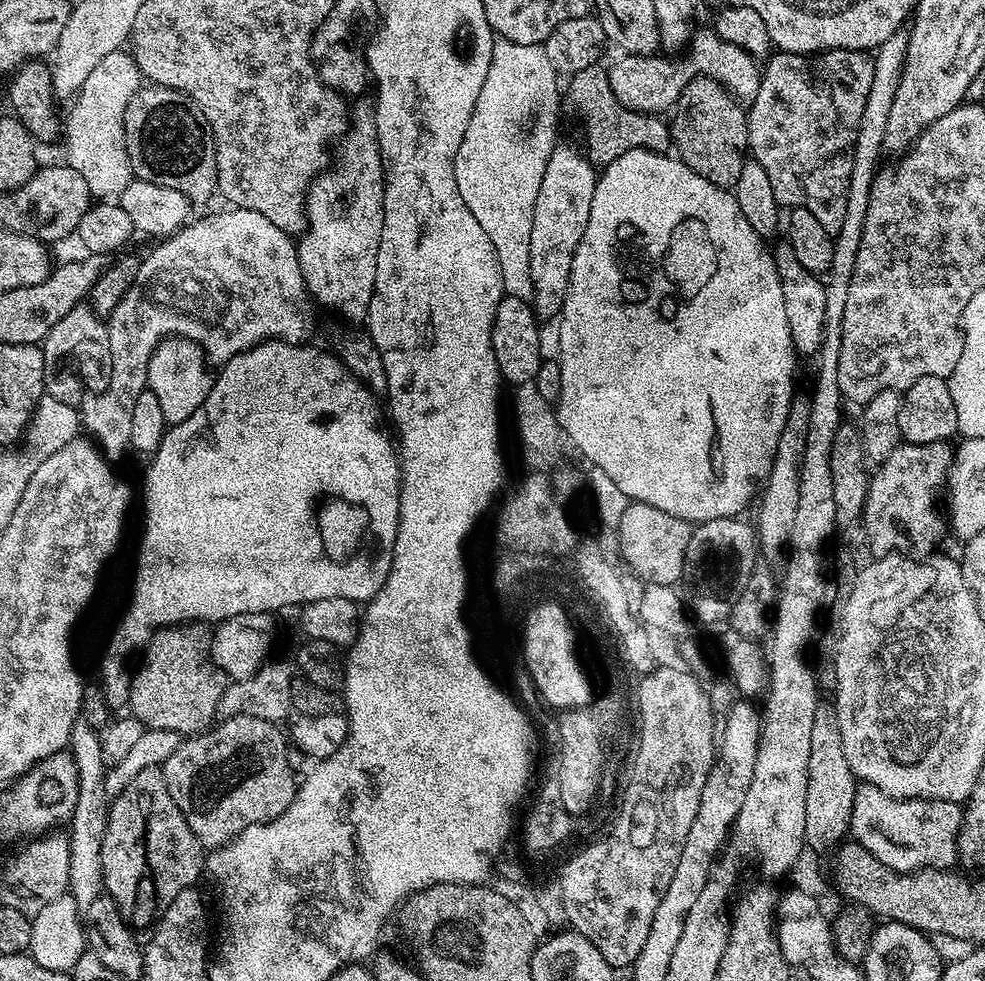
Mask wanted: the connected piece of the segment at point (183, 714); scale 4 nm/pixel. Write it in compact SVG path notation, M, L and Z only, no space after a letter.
M169 626L153 632L146 641L140 660L140 669L132 676L132 685L126 688L126 704L145 729L157 728L181 734L196 734L213 723L220 695L225 685L212 662L212 657L188 633L184 626Z

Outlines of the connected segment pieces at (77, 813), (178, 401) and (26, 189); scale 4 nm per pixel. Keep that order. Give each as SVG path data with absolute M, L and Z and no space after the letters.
M84 718L77 719L72 733L68 739L70 751L74 762L78 766L78 802L72 811L70 827L72 832L67 835L68 845L70 846L70 878L68 879L68 887L70 894L75 898L77 906L82 910L86 910L90 906L90 902L94 902L104 892L104 875L102 874L102 858L100 851L102 850L102 838L106 830L106 822L108 821L108 805L110 798L106 794L106 786L104 785L104 777L106 775L106 765L102 758L102 746L100 745L100 732L88 723Z
M169 338L156 347L148 363L146 388L154 394L154 398L158 398L158 406L162 408L162 414L169 425L186 422L186 418L190 418L190 414L194 414L194 410L198 410L198 406L206 402L214 379L213 373L210 374L208 371L210 368L206 363L205 354L193 340Z
M40 166L28 182L11 191L10 199L12 209L8 212L7 227L13 232L35 236L41 242L49 242L48 240L64 240L68 235L71 237L94 197L88 191L82 176L72 168Z

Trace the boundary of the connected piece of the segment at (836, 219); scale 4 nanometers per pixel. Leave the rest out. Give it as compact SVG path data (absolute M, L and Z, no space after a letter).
M830 48L827 50L817 51L815 54L808 54L812 56L804 56L805 53L803 51L798 52L786 52L783 50L776 50L771 53L767 57L766 63L768 65L763 65L762 75L760 77L760 85L758 86L758 94L754 100L747 105L746 111L748 114L748 152L750 153L751 159L757 160L758 163L762 166L762 170L766 170L766 175L770 178L770 187L774 190L774 198L781 206L785 209L791 210L794 208L802 207L804 210L810 210L811 214L814 214L816 218L818 218L819 222L822 222L822 227L824 230L830 232L831 234L836 234L840 230L842 230L842 222L846 218L846 204L847 204L847 190L850 186L850 178L851 178L851 166L852 166L852 155L855 154L855 140L858 138L858 130L859 123L862 121L862 112L866 108L866 100L870 95L870 88L873 85L874 79L874 60L868 52L855 52L854 50L846 50L845 48Z

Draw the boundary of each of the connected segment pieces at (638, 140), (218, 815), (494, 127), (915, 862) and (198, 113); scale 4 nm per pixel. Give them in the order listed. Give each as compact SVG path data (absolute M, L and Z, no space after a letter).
M595 66L584 69L567 82L568 100L576 107L577 114L584 119L584 132L588 135L588 144L596 148L601 165L607 166L614 162L614 158L635 148L644 148L647 152L667 153L673 147L669 125L665 121L663 124L659 115L636 112L632 108L620 105L608 81L607 67Z
M229 716L219 722L181 742L162 765L166 790L174 798L174 806L178 806L182 818L186 818L190 830L204 846L219 846L251 824L263 824L282 814L295 798L298 787L297 773L288 761L289 745L273 721Z
M500 38L492 45L492 61L486 74L486 80L474 102L474 114L466 126L466 134L462 138L462 146L458 146L458 154L454 162L454 178L456 194L470 210L474 218L478 218L480 230L486 234L490 247L496 255L496 271L502 282L505 293L519 300L531 301L532 283L530 282L530 226L534 218L534 202L538 202L538 190L542 190L542 174L546 174L546 162L550 162L550 154L556 148L558 137L552 124L536 124L533 128L524 125L524 116L516 112L523 106L532 112L539 106L536 96L522 97L528 91L536 92L540 88L540 79L549 75L550 69L543 47L539 44L519 44Z
M864 784L862 791L857 795L856 803L852 809L851 831L856 831L855 843L861 844L878 862L886 862L899 872L919 872L925 868L943 868L945 870L957 863L958 853L956 839L960 833L962 808L955 800L896 800L893 796L887 796L882 790L874 786Z
M159 86L141 87L124 115L124 141L135 179L178 190L183 196L208 196L217 191L216 147L202 110L182 92Z

